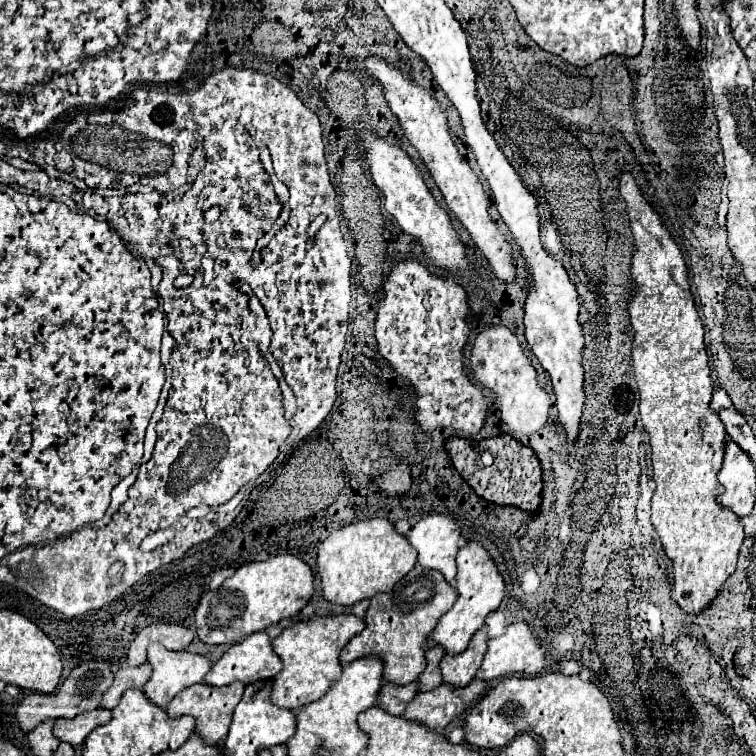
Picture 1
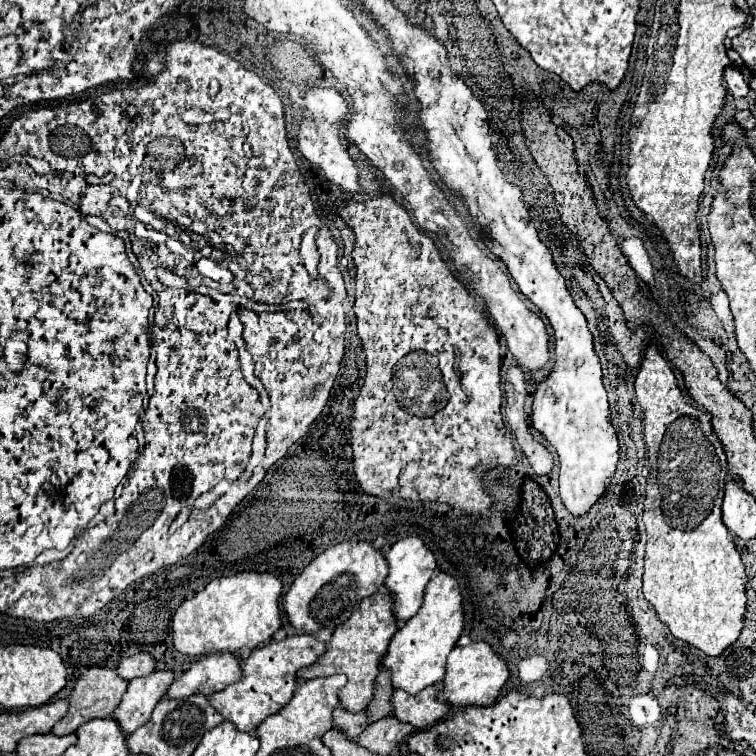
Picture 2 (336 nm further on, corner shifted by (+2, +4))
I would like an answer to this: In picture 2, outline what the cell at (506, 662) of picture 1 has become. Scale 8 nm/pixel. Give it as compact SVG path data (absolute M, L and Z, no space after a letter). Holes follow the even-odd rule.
M472 642L470 646L464 648L454 648L448 656L446 664L446 674L444 674L444 686L438 694L438 700L444 704L452 706L490 706L498 694L500 688L508 680L508 666L506 662L486 644L486 642Z

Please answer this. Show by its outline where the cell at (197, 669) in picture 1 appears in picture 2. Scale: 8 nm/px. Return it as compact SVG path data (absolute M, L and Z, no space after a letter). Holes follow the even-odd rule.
M152 672L128 684L122 702L112 712L112 718L118 722L126 736L150 720L156 702L166 694L172 680L174 672Z

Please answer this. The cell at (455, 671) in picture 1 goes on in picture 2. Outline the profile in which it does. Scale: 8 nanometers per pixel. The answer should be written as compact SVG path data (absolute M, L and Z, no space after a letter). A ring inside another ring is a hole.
M442 682L430 686L430 688L424 688L420 694L416 696L410 696L402 690L394 690L392 692L392 716L398 718L400 722L406 722L406 724L412 724L416 730L422 730L426 726L432 726L436 724L438 720L442 720L450 706L448 704L442 704L436 700L436 694L440 692Z

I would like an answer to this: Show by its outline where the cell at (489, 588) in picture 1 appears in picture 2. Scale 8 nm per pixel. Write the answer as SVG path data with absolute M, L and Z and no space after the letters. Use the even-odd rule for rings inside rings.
M440 572L430 580L430 584L426 584L424 602L416 612L416 616L396 630L396 636L392 636L388 650L380 660L380 666L390 670L392 686L402 688L404 692L414 696L426 686L440 682L444 676L446 658L454 648L456 640L460 638L462 630L464 630L464 612L458 582L450 574Z

